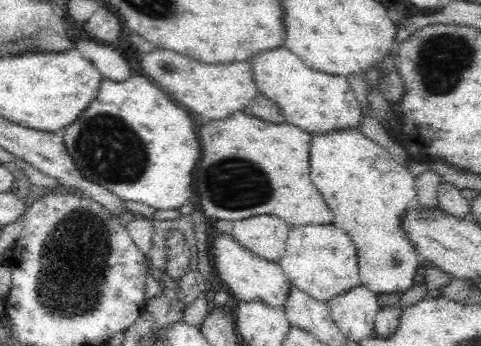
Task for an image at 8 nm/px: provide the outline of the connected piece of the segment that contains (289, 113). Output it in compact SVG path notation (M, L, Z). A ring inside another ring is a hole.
M284 45L256 52L247 61L258 95L273 100L281 108L287 123L298 126L309 134L349 127L357 129L361 108L346 76L307 67Z

